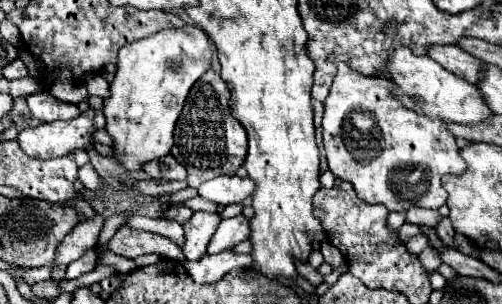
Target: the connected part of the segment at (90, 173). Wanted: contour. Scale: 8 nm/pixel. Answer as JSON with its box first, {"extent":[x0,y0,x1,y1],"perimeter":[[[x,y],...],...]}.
{"extent":[78,164,102,190],"perimeter":[[[90,164],[79,168],[78,178],[80,178],[80,182],[84,184],[84,188],[88,188],[88,190],[98,190],[98,188],[102,188],[102,180],[100,180],[100,176],[96,174],[96,170],[94,170]]]}

